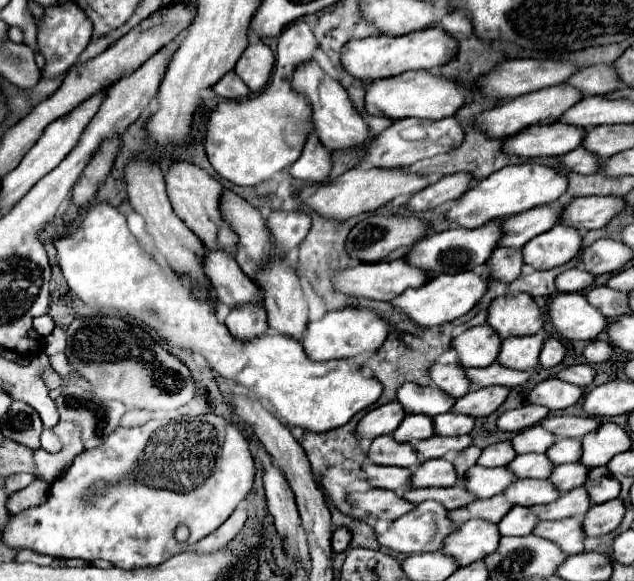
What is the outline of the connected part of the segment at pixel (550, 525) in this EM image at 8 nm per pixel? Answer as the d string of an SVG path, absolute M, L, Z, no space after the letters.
M562 519L562 521L538 521L534 535L554 541L566 555L576 555L584 551L584 533L580 519Z

